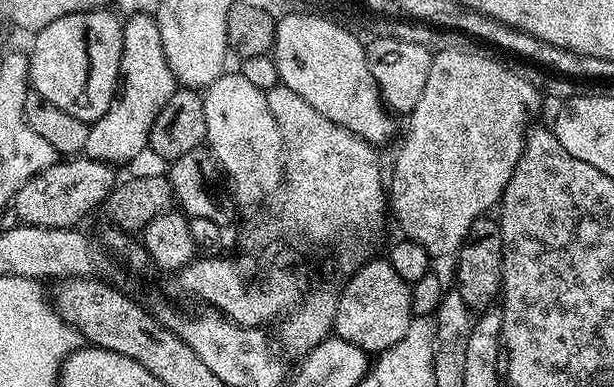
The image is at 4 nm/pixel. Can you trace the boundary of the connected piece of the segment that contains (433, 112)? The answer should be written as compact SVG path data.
M466 47L450 51L440 51L434 54L434 62L428 71L428 83L424 83L424 91L420 94L420 99L416 99L416 107L408 115L410 126L406 129L406 138L402 141L402 146L398 149L398 158L394 161L394 170L388 173L388 209L398 220L398 225L403 229L405 240L420 243L424 251L430 253L431 258L457 254L458 250L466 244L470 237L472 223L478 217L487 216L501 202L504 187L508 187L508 179L512 179L512 171L522 154L522 143L528 132L526 125L526 105L534 109L538 105L539 86L534 85L526 75L518 74L516 70L509 69L506 65L501 65L494 57L485 57L482 53L469 53Z

